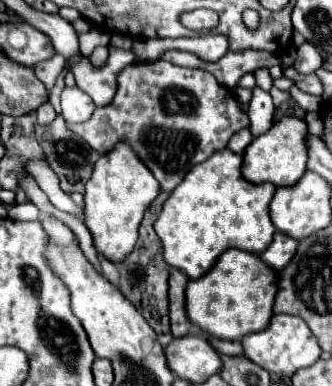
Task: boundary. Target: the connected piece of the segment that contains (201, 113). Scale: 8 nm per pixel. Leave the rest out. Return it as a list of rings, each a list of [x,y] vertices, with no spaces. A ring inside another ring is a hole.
[[[165,60],[127,66],[117,74],[117,92],[111,104],[97,108],[87,122],[67,124],[69,130],[75,130],[75,134],[79,134],[79,138],[83,138],[99,154],[107,154],[115,148],[115,144],[127,142],[139,160],[143,160],[143,164],[159,180],[163,192],[173,192],[195,164],[207,160],[213,152],[227,148],[231,136],[247,126],[249,116],[239,108],[239,102],[231,90],[219,86],[219,82],[203,70],[181,68]]]

